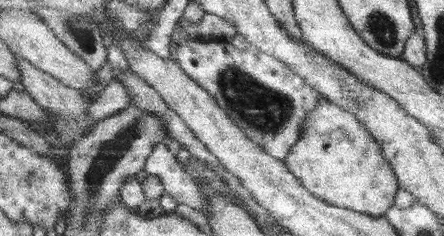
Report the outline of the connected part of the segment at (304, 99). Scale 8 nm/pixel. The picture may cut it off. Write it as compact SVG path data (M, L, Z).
M189 39L182 41L179 45L173 45L177 47L175 51L175 57L179 59L179 64L183 68L183 71L187 72L187 75L190 75L203 89L206 89L208 92L211 92L211 95L214 95L214 98L217 100L218 104L225 110L228 111L231 115L231 119L237 122L238 126L243 129L243 131L255 142L258 143L267 153L274 155L277 159L283 160L284 162L290 155L291 150L294 149L294 145L298 143L299 138L302 137L303 124L307 122L307 116L311 114L312 111L316 110L320 99L324 98L324 95L310 83L307 83L307 80L299 75L285 60L280 60L277 56L269 55L265 53L262 49L259 49L253 45L249 45L246 49L239 50L233 49L233 51L227 51L227 47L223 45L223 42L203 42L197 39Z

